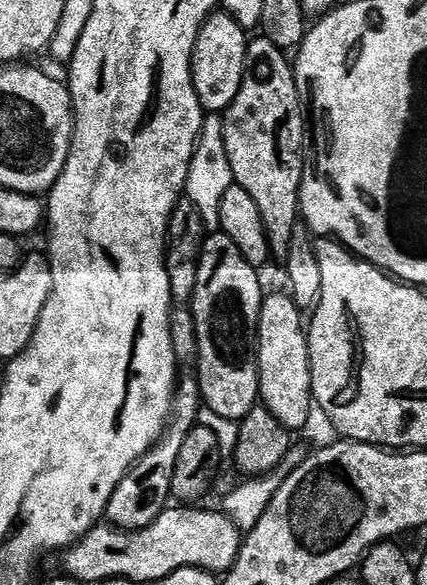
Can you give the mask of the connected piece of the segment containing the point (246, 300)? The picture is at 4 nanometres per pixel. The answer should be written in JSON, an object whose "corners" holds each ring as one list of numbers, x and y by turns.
{"corners":[[221,231,207,236,202,245,202,257,198,260,198,274,192,298,192,312,195,321,195,333,198,336,198,356,196,358,196,378,201,400,205,408,216,411,229,421,241,421,259,404,258,392,258,316,264,290,258,278,259,270,245,261,240,247]]}

